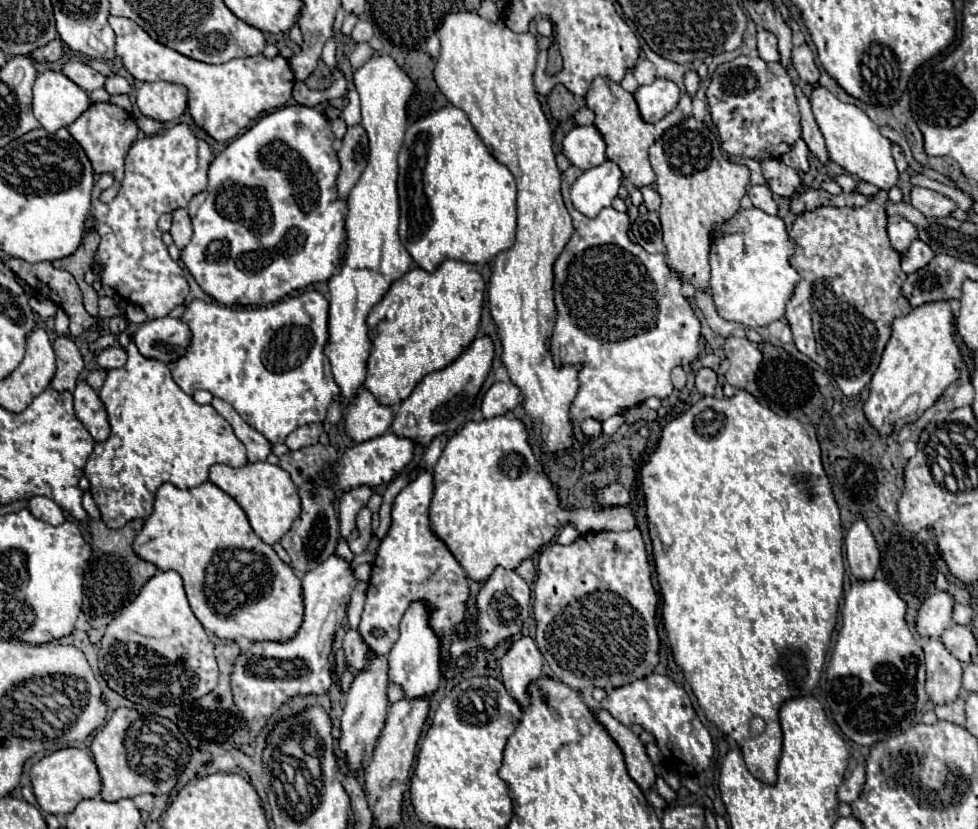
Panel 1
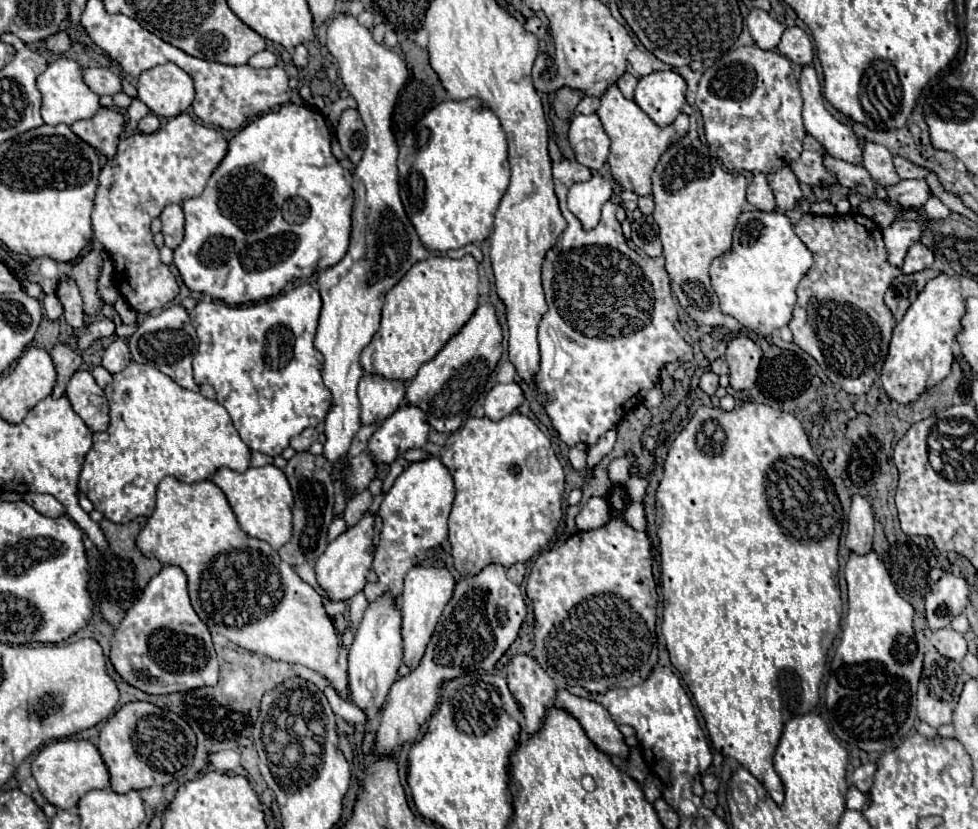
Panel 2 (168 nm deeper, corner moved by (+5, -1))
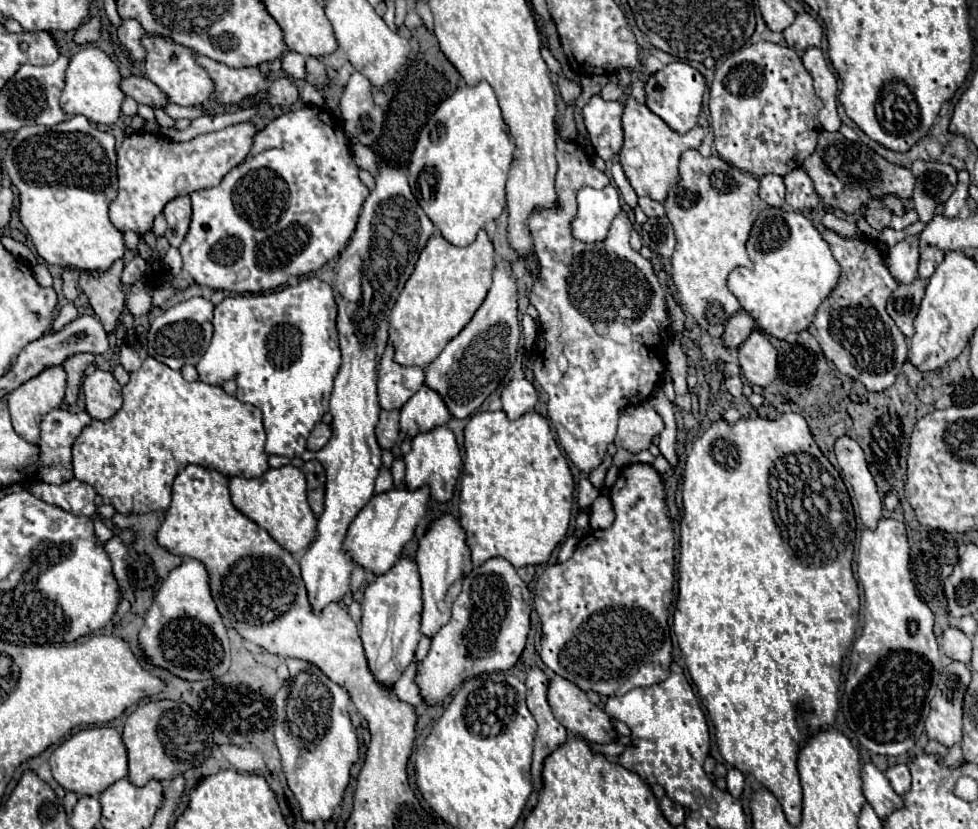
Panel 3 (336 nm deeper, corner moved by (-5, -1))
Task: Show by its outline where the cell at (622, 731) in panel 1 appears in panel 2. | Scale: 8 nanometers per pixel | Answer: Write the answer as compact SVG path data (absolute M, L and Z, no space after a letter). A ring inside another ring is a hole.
M559 691L555 705L569 711L571 715L575 715L575 719L581 723L581 727L585 729L587 737L607 755L611 757L621 757L621 759L629 759L629 747L621 735L621 731L617 729L615 721L609 717L609 711L589 699L581 699L575 697L567 691Z

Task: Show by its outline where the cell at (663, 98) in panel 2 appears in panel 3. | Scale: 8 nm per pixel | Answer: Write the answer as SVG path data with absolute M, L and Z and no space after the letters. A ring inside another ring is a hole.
M683 61L665 65L661 71L649 75L649 79L645 81L647 107L655 115L659 115L677 133L687 133L689 129L693 129L697 125L703 93L705 93L705 77L695 67L691 67Z

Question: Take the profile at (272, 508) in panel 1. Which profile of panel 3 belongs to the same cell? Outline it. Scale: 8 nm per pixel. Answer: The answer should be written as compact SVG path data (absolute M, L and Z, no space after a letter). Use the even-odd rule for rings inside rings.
M285 465L279 469L267 469L257 479L245 477L231 477L231 501L233 505L253 519L259 527L263 527L285 551L299 553L311 545L311 537L315 537L317 517L307 503L305 493L305 475L293 467Z

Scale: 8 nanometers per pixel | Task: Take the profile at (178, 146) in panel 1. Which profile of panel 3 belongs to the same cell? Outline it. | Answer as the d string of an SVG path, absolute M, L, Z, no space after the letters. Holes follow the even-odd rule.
M237 123L215 133L199 135L185 143L173 143L149 131L131 133L117 149L119 195L109 209L111 223L123 229L123 233L137 231L143 235L151 231L155 215L163 211L167 201L219 185L227 171L231 171L243 161L243 157L247 157L255 135L255 123Z

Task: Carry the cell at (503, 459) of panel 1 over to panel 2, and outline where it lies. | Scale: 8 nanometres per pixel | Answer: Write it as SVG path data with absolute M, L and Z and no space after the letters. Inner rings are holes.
M511 413L499 421L491 421L487 417L481 417L481 419L467 419L465 425L461 429L457 429L455 433L451 433L441 449L441 455L439 455L441 463L449 469L451 477L453 477L453 483L455 483L455 501L453 501L453 507L451 507L451 515L449 515L449 543L451 543L451 553L453 553L453 561L455 561L455 569L461 573L461 575L477 575L479 571L483 571L487 565L491 563L499 563L503 567L511 567L513 563L521 561L529 561L531 557L535 557L543 547L547 547L547 543L555 537L557 533L557 525L559 525L559 519L561 519L562 513L562 501L564 495L565 475L563 469L561 469L561 463L551 447L551 441L541 433L541 429L525 415L521 413Z

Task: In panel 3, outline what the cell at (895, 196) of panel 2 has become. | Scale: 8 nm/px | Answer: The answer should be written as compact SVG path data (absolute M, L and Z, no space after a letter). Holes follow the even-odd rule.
M821 131L817 149L811 157L803 161L803 169L815 183L815 191L819 197L835 207L841 209L847 215L855 215L861 211L863 205L877 197L885 195L897 195L899 199L911 199L913 187L915 187L915 177L909 169L893 165L879 157L873 149L865 145L865 155L863 155L863 143L861 141L849 141L845 139L839 131L829 133Z

